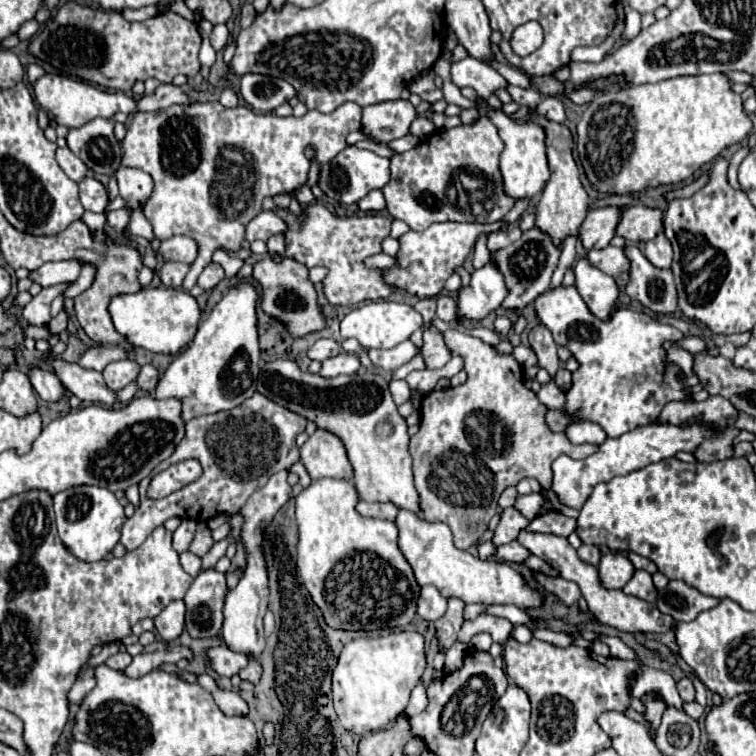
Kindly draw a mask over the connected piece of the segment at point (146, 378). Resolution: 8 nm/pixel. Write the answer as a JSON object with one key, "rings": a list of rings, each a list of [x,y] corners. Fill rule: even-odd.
{"rings":[[[143,365],[141,367],[141,373],[139,373],[139,377],[137,377],[137,385],[139,385],[139,389],[143,389],[143,391],[153,391],[153,387],[157,385],[157,369],[155,367],[151,367],[151,365]]]}

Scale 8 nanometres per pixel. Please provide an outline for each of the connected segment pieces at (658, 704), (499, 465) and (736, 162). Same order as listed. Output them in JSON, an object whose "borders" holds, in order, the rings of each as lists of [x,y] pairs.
{"borders":[[[[649,691],[649,693],[645,693],[645,695],[641,697],[641,701],[643,701],[643,705],[645,705],[643,719],[651,725],[649,733],[651,733],[651,737],[655,739],[655,731],[657,731],[657,727],[659,727],[659,723],[661,723],[661,717],[663,717],[665,709],[667,709],[667,703],[665,703],[665,699],[661,699],[659,691]]],[[[449,329],[443,333],[445,345],[453,355],[461,355],[465,361],[467,381],[459,387],[443,391],[431,391],[421,401],[421,429],[411,437],[409,451],[413,455],[415,487],[421,497],[423,519],[429,523],[447,523],[453,531],[453,541],[459,549],[469,549],[487,531],[491,517],[497,513],[499,495],[509,487],[517,485],[525,477],[537,479],[543,489],[553,483],[551,463],[559,455],[573,459],[587,459],[597,451],[597,445],[573,445],[565,433],[551,433],[545,423],[547,407],[537,401],[535,393],[521,381],[521,367],[513,355],[499,355],[495,347],[485,345],[481,339]]],[[[740,147],[729,162],[727,178],[728,178],[729,184],[735,189],[740,188],[738,179],[737,179],[738,167],[748,153],[749,153],[749,150],[746,149],[746,147]]]]}

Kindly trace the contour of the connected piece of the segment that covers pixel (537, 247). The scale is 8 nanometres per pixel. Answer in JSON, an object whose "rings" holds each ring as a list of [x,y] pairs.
{"rings":[[[535,227],[525,231],[521,235],[521,239],[517,239],[515,243],[511,243],[511,245],[499,249],[499,251],[493,251],[491,261],[501,271],[503,279],[505,279],[505,285],[507,285],[507,291],[509,291],[509,295],[505,297],[501,307],[503,309],[513,309],[513,311],[525,309],[539,295],[543,295],[549,287],[551,275],[553,275],[553,271],[557,267],[557,261],[559,261],[559,255],[561,255],[561,247],[553,247],[549,235],[537,231]]]}

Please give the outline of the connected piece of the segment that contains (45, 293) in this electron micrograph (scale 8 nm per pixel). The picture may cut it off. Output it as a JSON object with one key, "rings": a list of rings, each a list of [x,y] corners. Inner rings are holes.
{"rings":[[[53,285],[47,289],[41,289],[39,295],[35,295],[21,311],[21,319],[27,321],[29,325],[35,327],[43,327],[49,321],[49,305],[51,301],[61,295],[69,285]]]}

